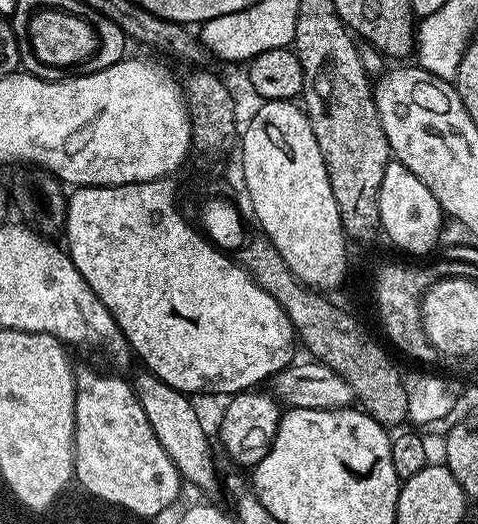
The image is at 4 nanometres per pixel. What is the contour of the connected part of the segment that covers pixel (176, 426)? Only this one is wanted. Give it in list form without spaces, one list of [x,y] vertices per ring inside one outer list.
[[[140,371],[134,380],[134,388],[138,403],[142,403],[142,411],[146,411],[146,419],[150,419],[150,427],[154,427],[154,435],[158,435],[158,443],[162,443],[162,451],[170,455],[170,463],[174,463],[181,478],[187,484],[189,481],[197,485],[204,493],[214,492],[216,461],[212,458],[212,445],[200,422],[200,413],[192,406],[193,398],[187,393],[180,393],[147,371]]]

